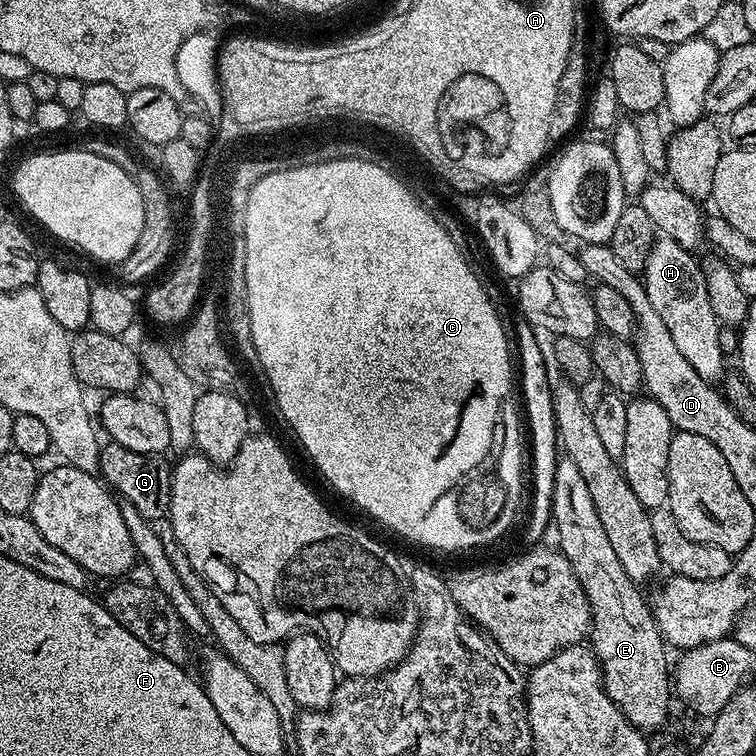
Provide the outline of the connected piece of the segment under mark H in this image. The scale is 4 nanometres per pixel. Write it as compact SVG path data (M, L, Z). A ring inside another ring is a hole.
M659 237L655 239L642 269L642 281L652 307L667 327L680 353L703 380L712 384L725 375L726 356L720 348L721 325L710 305L703 265L693 256L689 249L678 245L673 239Z

